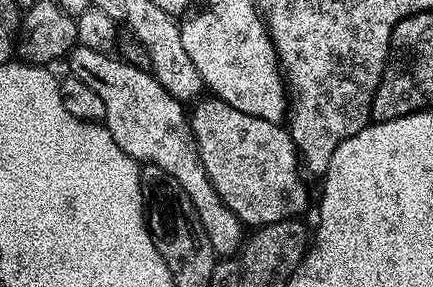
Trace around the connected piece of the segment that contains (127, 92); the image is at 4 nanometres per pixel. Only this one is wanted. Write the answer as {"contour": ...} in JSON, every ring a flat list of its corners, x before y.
{"contour":[[76,45,67,54,66,62,68,75,78,77,78,81,90,85,90,89,102,97,102,105,106,105,103,122,114,141,118,141,118,149,141,165,151,165,170,173,170,177,186,189,186,197,190,197,194,205,200,228,206,237,210,237,210,245,214,245,217,256,236,254,246,238,245,228,240,218,220,200,206,169,200,164,185,104,166,93,151,70,138,69,115,54]]}

